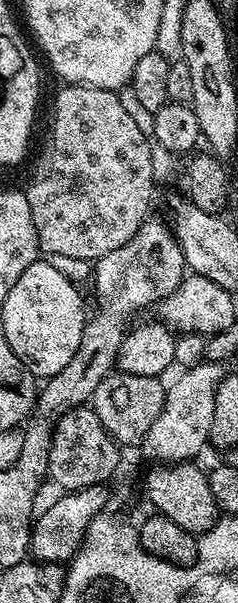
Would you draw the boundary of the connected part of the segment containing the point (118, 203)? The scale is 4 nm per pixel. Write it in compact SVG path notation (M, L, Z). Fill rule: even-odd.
M66 84L61 88L63 90L54 98L54 151L50 154L50 171L39 182L32 183L30 187L25 187L24 190L28 200L28 208L32 208L32 224L36 224L38 245L43 244L43 242L122 242L128 244L128 240L132 240L132 236L136 236L138 229L152 214L150 201L154 198L156 183L153 176L151 139L140 130L136 121L132 120L132 116L128 114L115 91L73 84Z

